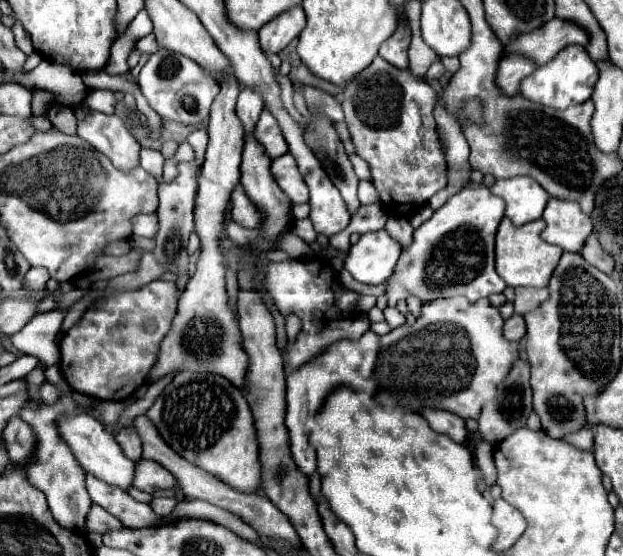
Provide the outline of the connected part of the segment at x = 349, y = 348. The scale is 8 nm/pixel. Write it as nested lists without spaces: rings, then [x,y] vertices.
[[[450,297],[450,299],[436,299],[422,303],[420,317],[414,321],[414,325],[400,325],[392,329],[388,335],[376,335],[372,331],[364,333],[360,341],[338,341],[336,345],[330,345],[328,351],[324,351],[320,357],[308,361],[300,369],[296,369],[286,379],[286,427],[290,431],[290,451],[306,475],[312,475],[316,471],[316,451],[312,449],[312,443],[308,441],[312,429],[314,429],[314,413],[320,413],[320,407],[324,405],[326,397],[338,389],[338,387],[350,387],[354,391],[376,391],[372,397],[382,405],[400,405],[406,411],[420,411],[422,407],[432,409],[448,409],[462,419],[476,419],[480,417],[480,409],[484,407],[484,401],[496,393],[496,385],[504,381],[508,375],[508,369],[514,365],[516,359],[520,359],[520,343],[508,341],[502,335],[504,319],[500,311],[490,305],[488,299],[480,301],[468,301],[466,297]]]

